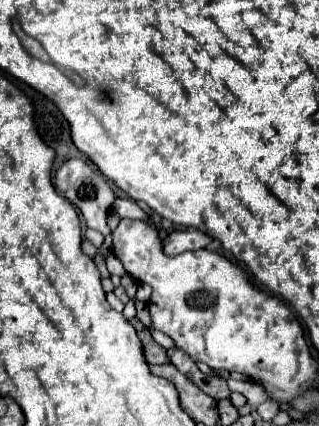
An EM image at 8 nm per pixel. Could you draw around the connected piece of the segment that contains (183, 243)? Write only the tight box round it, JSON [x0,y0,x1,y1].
[165,230,211,254]

